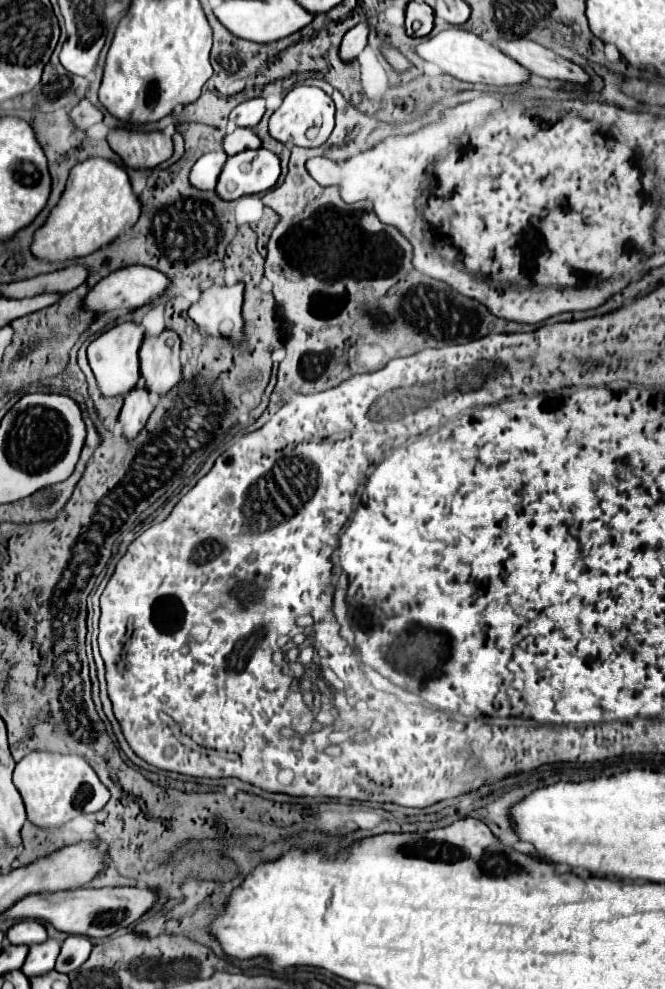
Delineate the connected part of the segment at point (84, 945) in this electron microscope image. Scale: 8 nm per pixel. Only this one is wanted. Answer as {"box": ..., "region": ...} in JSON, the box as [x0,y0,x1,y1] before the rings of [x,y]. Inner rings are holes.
{"box":[55,935,93,973],"region":[[[71,935],[71,937],[67,937],[61,943],[61,953],[57,957],[55,971],[59,971],[59,973],[71,973],[71,971],[75,971],[77,967],[81,967],[87,961],[91,949],[93,949],[91,941],[85,939],[83,935]]]}

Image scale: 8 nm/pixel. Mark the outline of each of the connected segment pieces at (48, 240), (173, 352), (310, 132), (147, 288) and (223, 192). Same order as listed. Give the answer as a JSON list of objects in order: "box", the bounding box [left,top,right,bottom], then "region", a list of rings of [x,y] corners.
[{"box":[31,159,139,263],"region":[[[87,159],[71,169],[59,203],[33,235],[31,253],[47,263],[91,255],[133,227],[139,213],[139,199],[131,189],[125,167],[119,167],[109,159]]]},{"box":[139,329,181,395],"region":[[[165,329],[157,337],[143,337],[143,345],[139,349],[139,363],[141,375],[145,377],[145,387],[149,391],[157,391],[159,395],[163,395],[181,381],[179,345],[179,335],[171,329]]]},{"box":[269,85,335,147],"region":[[[299,85],[291,89],[281,107],[269,119],[269,133],[273,139],[281,141],[283,145],[297,145],[297,147],[319,147],[323,145],[335,127],[335,105],[333,99],[321,91],[319,87]]]},{"box":[83,265,169,315],"region":[[[143,265],[123,267],[107,275],[103,281],[95,285],[95,289],[91,289],[91,293],[83,299],[83,309],[95,315],[105,313],[105,311],[115,311],[115,309],[137,309],[157,299],[167,287],[169,287],[169,279],[151,267],[143,267]]]},{"box":[215,147,279,201],"region":[[[263,147],[237,153],[225,161],[215,193],[225,201],[261,193],[277,183],[279,173],[279,157]]]}]

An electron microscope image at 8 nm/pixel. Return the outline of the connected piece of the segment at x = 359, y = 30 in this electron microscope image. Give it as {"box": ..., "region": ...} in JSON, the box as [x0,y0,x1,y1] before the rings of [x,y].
{"box":[339,23,369,63],"region":[[[359,23],[351,31],[347,31],[339,47],[339,59],[343,59],[343,63],[351,63],[365,49],[367,35],[369,35],[367,23]]]}

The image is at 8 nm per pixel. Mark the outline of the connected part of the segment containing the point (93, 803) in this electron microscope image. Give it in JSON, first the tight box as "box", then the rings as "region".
{"box":[13,751,109,829],"region":[[[33,751],[17,763],[13,783],[25,803],[27,819],[41,829],[63,827],[77,813],[95,813],[109,801],[109,789],[105,789],[91,765],[79,755]]]}

